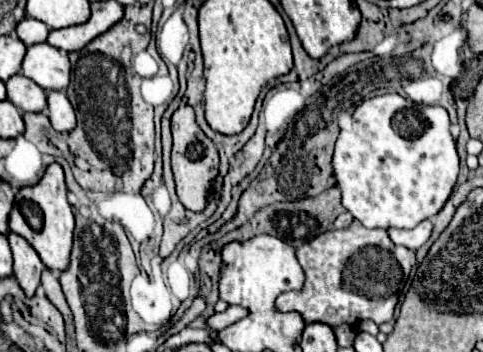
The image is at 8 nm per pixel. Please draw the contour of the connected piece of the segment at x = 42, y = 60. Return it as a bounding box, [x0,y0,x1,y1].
[21,44,71,92]

